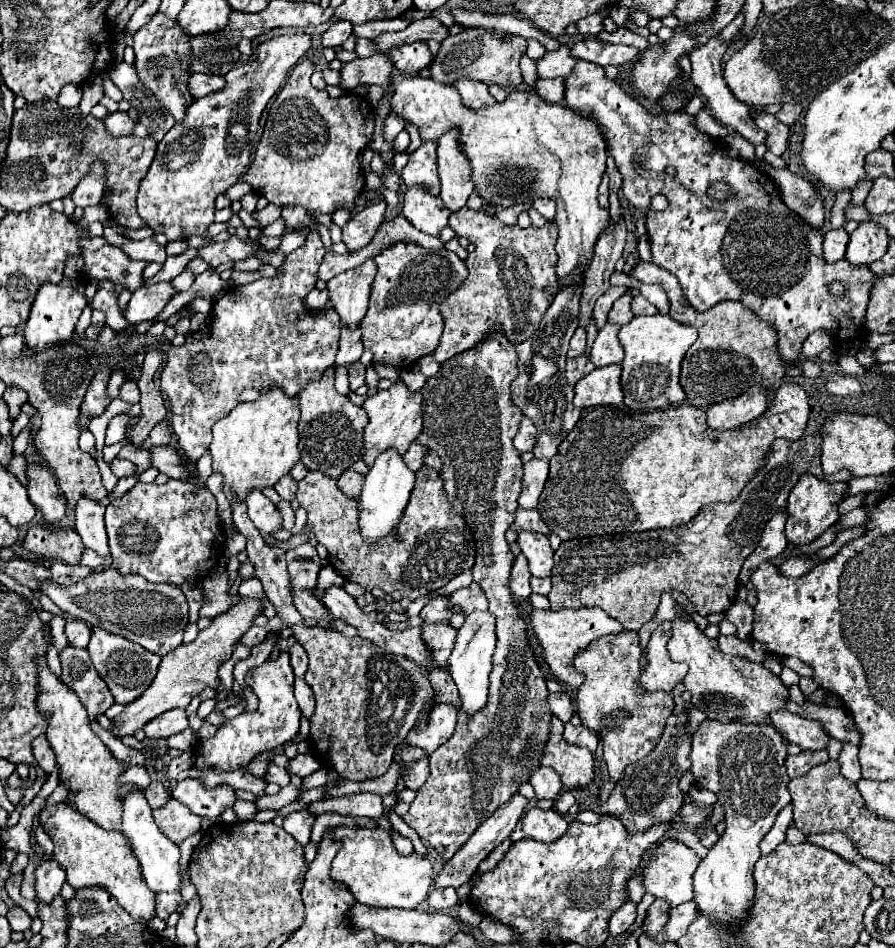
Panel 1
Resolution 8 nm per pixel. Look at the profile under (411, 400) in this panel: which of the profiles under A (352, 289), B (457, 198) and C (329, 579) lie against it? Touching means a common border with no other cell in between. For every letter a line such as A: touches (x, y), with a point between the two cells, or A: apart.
A: apart
B: apart
C: apart

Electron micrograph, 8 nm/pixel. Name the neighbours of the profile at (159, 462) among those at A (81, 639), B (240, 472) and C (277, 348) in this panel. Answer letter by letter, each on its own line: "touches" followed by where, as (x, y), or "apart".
A: apart
B: apart
C: touches (182, 453)

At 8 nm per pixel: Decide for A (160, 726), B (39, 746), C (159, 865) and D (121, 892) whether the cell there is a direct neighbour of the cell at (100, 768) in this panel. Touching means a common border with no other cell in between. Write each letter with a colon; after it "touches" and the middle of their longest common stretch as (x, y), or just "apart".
A: apart
B: touches (52, 748)
C: touches (121, 814)
D: touches (91, 819)

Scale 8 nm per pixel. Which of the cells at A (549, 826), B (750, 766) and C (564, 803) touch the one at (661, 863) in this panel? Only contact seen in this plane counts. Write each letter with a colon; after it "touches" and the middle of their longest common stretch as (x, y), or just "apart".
A: apart
B: touches (692, 878)
C: apart

